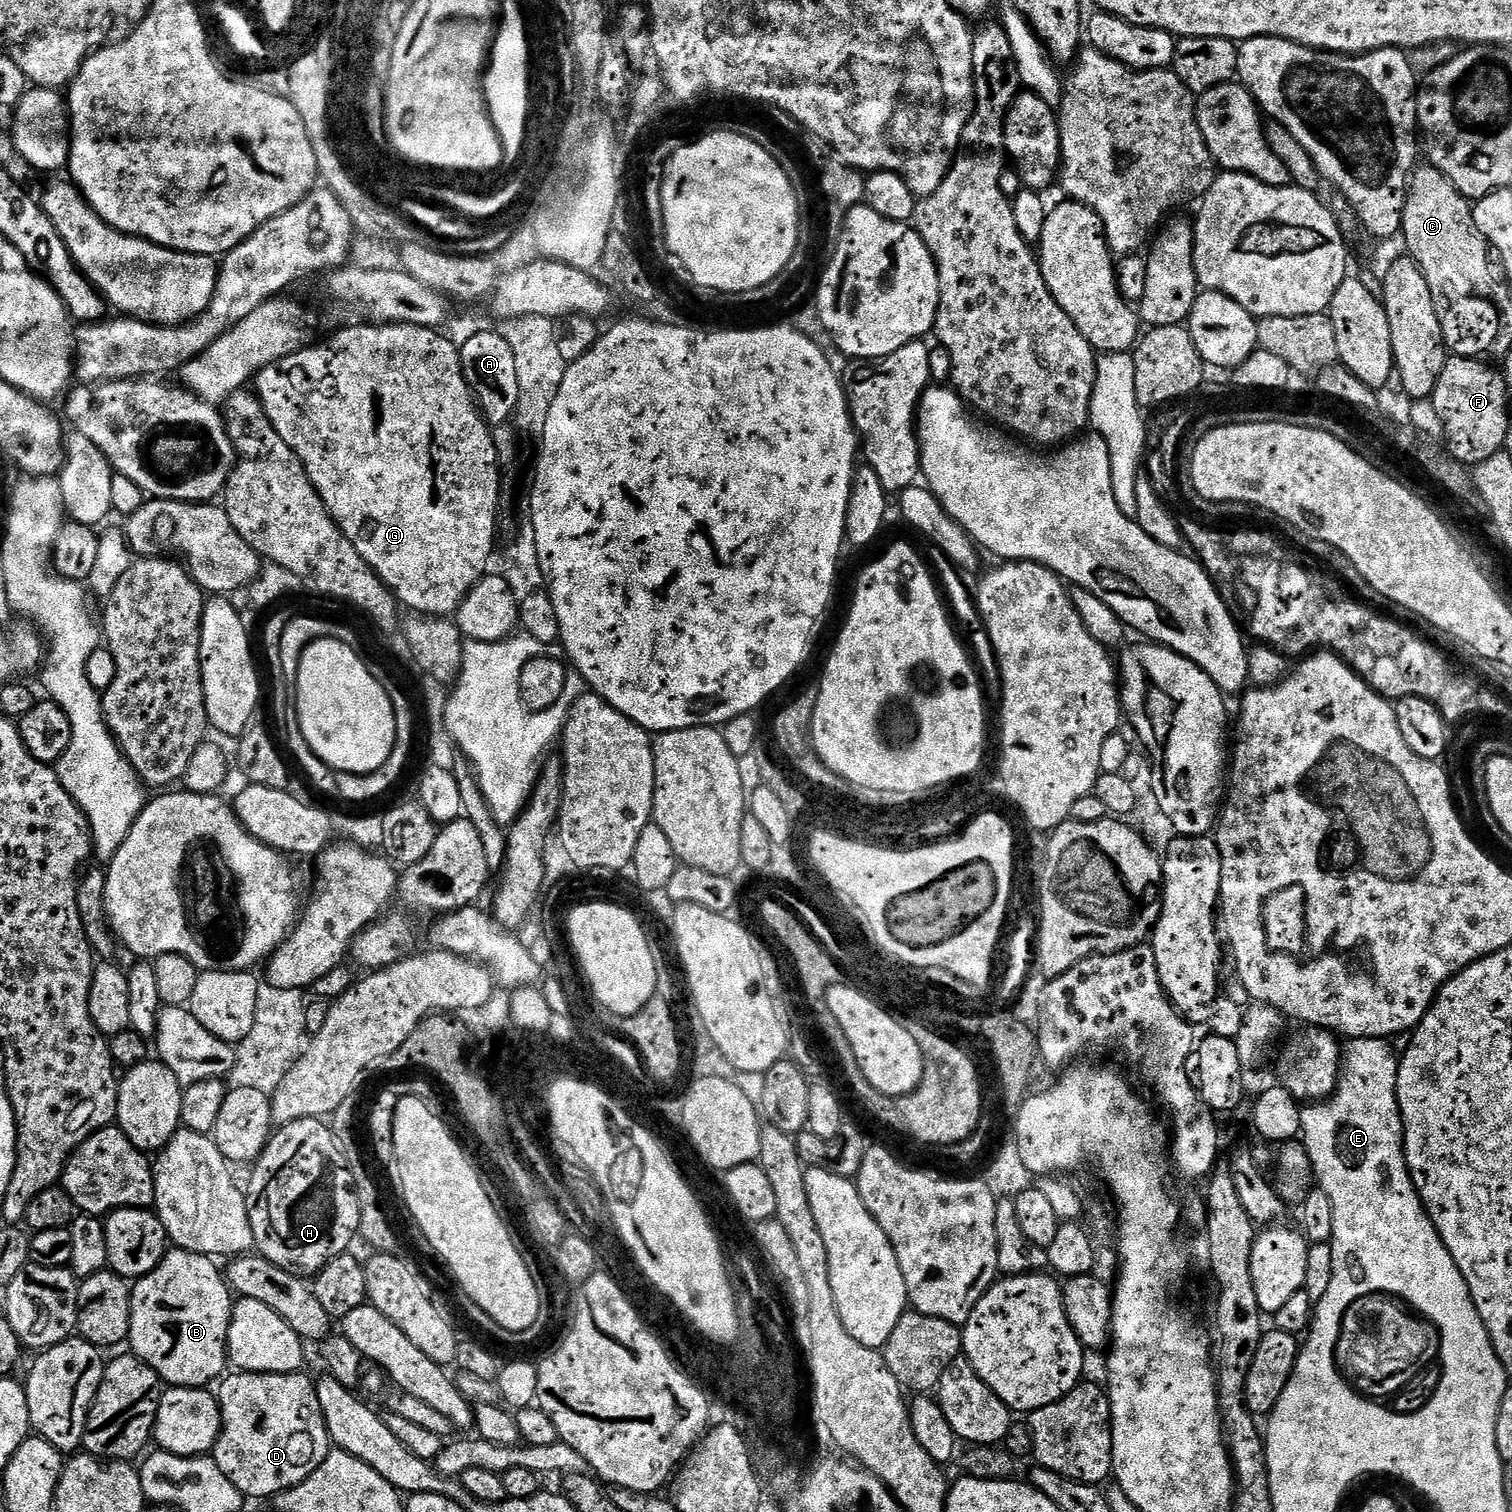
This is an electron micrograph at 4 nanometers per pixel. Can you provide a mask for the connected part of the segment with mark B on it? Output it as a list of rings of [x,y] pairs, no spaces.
[[[173,1247],[165,1252],[162,1262],[150,1274],[140,1277],[135,1281],[131,1289],[131,1308],[129,1310],[129,1332],[127,1343],[132,1344],[131,1351],[149,1364],[160,1376],[165,1385],[175,1386],[178,1388],[204,1388],[208,1383],[219,1381],[225,1375],[226,1365],[228,1364],[228,1327],[232,1317],[232,1305],[234,1303],[234,1293],[228,1286],[228,1282],[223,1271],[216,1269],[217,1261],[211,1256],[204,1256],[201,1253],[190,1253],[185,1249]]]

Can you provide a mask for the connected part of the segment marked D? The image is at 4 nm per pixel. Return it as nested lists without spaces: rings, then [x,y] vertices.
[[[233,1371],[219,1381],[220,1436],[214,1459],[218,1470],[237,1487],[243,1497],[256,1500],[275,1498],[298,1486],[328,1457],[330,1441],[324,1426],[322,1406],[316,1397],[316,1384],[303,1371],[286,1374]]]

